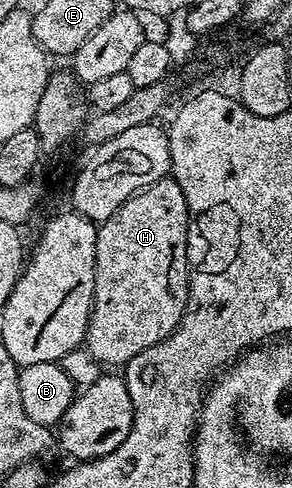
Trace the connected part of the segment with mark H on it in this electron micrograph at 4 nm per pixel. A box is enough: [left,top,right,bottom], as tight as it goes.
[85,176,191,368]

